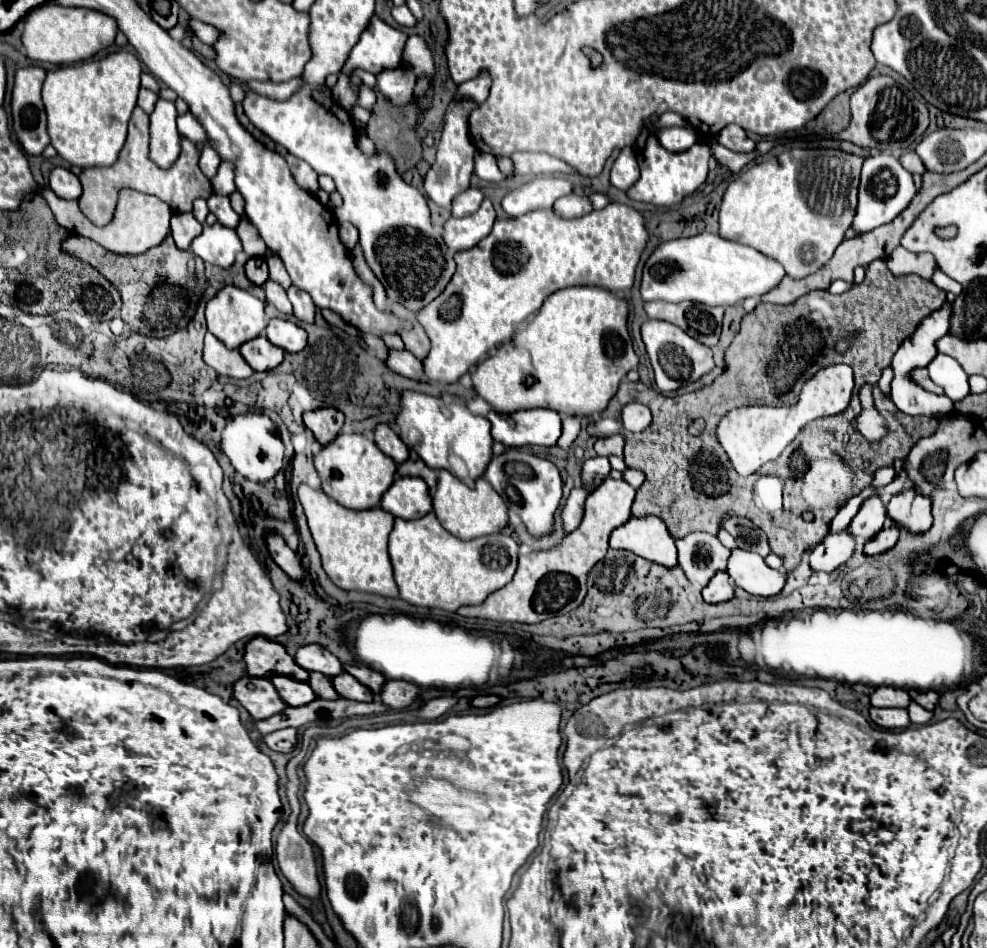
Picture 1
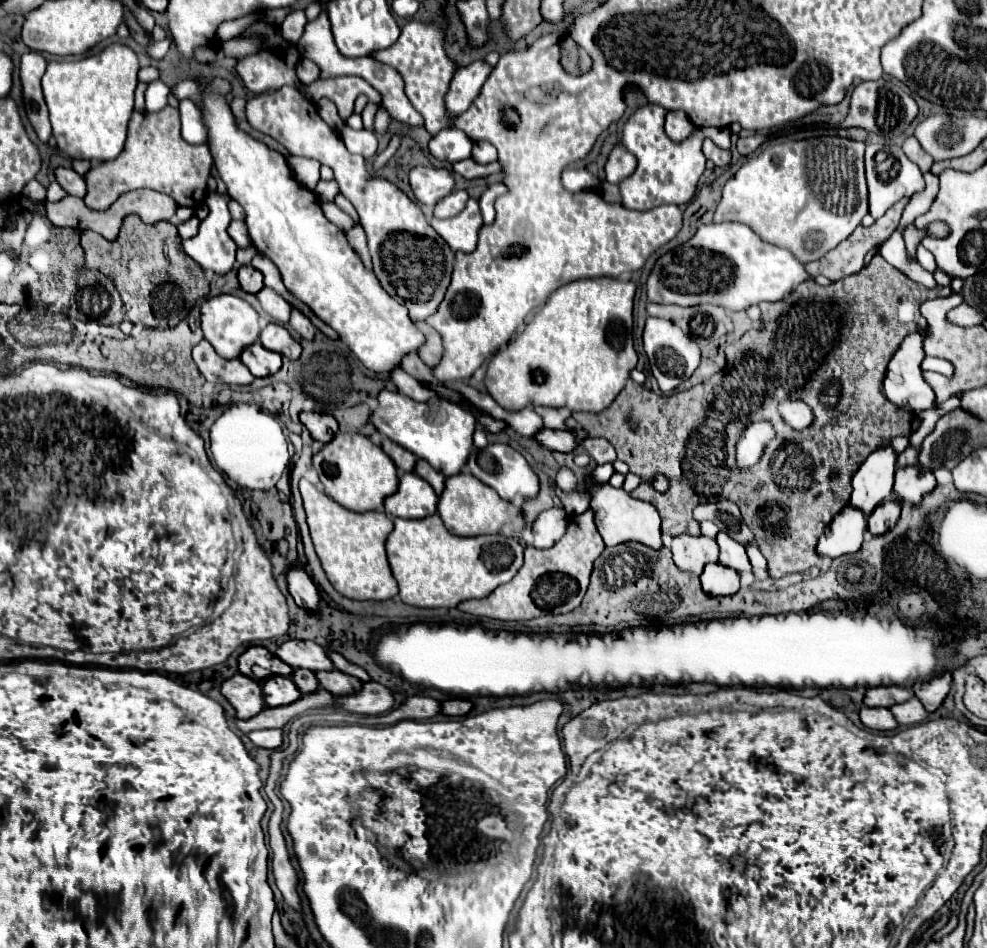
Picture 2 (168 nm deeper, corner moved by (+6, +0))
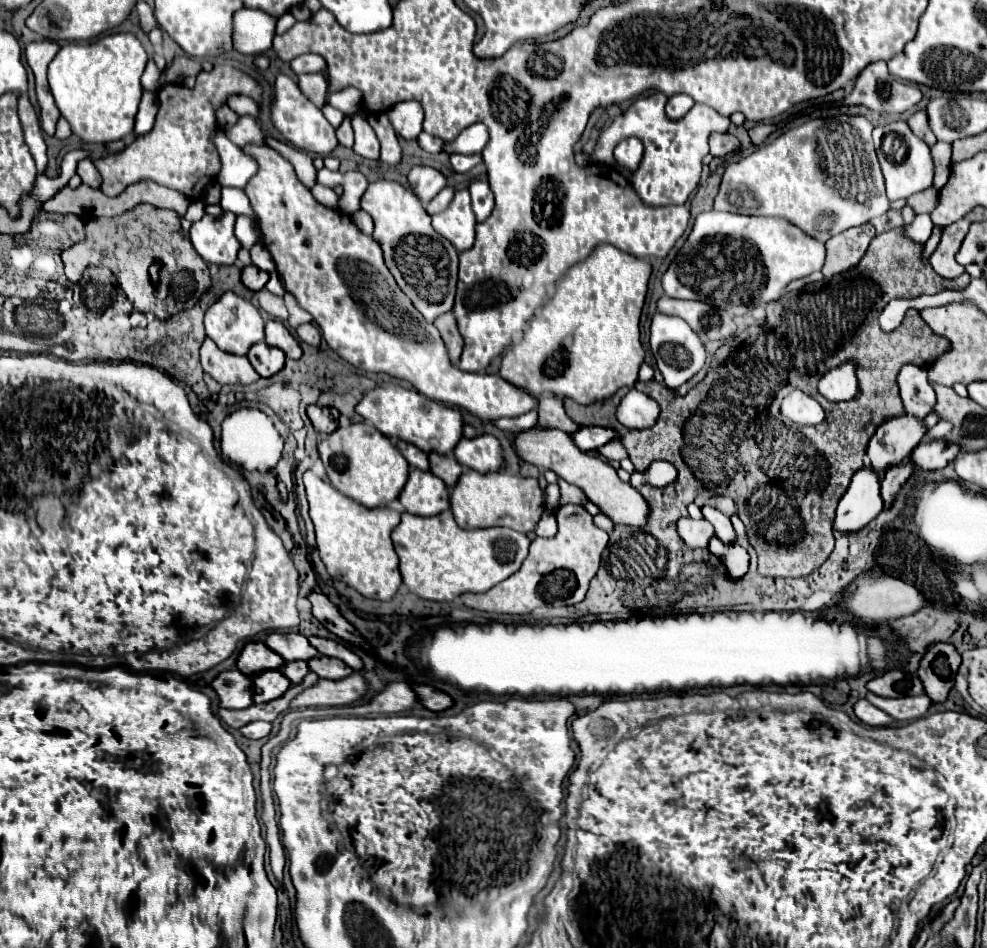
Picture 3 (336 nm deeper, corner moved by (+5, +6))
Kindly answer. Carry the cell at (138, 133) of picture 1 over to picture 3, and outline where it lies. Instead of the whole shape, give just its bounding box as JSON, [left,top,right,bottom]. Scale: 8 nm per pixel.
[94,64,260,200]

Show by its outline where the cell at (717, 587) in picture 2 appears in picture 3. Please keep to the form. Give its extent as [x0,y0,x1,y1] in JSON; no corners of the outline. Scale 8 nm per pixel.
[710,536,748,580]

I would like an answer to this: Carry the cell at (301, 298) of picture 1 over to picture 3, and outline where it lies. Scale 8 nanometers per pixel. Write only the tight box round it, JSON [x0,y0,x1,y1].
[296,322,320,346]

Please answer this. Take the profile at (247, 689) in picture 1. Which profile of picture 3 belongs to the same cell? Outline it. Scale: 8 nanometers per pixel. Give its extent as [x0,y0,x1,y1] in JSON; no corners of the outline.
[212,670,252,708]

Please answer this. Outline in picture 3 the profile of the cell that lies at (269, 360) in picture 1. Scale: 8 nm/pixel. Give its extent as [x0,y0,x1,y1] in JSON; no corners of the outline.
[246,342,284,378]

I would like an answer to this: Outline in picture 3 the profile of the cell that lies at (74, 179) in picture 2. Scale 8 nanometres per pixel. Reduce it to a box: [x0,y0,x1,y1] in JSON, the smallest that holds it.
[76,158,100,188]

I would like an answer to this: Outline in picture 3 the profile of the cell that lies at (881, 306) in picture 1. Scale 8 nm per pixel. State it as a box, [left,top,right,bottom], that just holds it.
[565,230,970,576]

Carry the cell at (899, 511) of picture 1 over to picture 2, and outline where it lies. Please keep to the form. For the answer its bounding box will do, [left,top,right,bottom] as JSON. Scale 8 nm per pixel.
[893,466,935,504]

